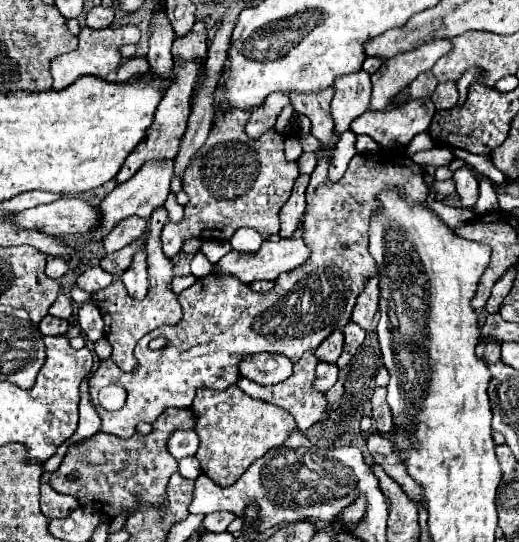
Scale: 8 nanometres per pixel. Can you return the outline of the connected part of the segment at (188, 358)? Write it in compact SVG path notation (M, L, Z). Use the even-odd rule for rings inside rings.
M316 152L316 160L318 160L316 170L310 174L310 184L306 188L308 206L304 212L304 244L310 248L310 258L302 266L280 274L280 278L276 278L274 288L268 292L254 292L254 290L250 290L248 284L244 284L232 276L218 278L214 274L208 274L204 278L198 278L194 286L186 288L178 296L182 312L184 312L182 320L172 326L160 326L160 328L148 332L138 342L138 346L134 350L134 356L138 360L136 370L122 372L108 358L108 360L100 362L98 370L88 380L90 400L92 400L98 416L102 418L100 432L108 432L118 438L130 438L134 434L138 422L152 424L166 408L170 408L170 406L190 408L198 388L224 390L230 384L236 384L236 380L240 378L238 362L246 354L278 352L278 354L288 356L292 362L298 362L304 352L316 350L322 344L322 340L326 340L334 330L344 330L344 326L350 322L352 308L356 304L360 290L364 290L364 284L376 274L376 262L368 252L368 230L370 230L372 216L380 214L378 194L382 190L392 188L408 204L422 204L422 202L426 202L432 188L436 190L436 194L444 194L444 196L454 192L454 180L444 180L444 182L434 180L432 184L428 184L424 180L422 168L416 162L412 162L406 154L400 154L400 152L384 152L382 160L380 160L380 156L356 154L348 164L346 174L338 182L332 182L328 178L330 158L324 152ZM158 336L164 336L168 344L162 350L150 350L148 342ZM108 384L120 384L128 392L128 400L118 412L108 412L98 404L98 398L96 398L98 390Z

